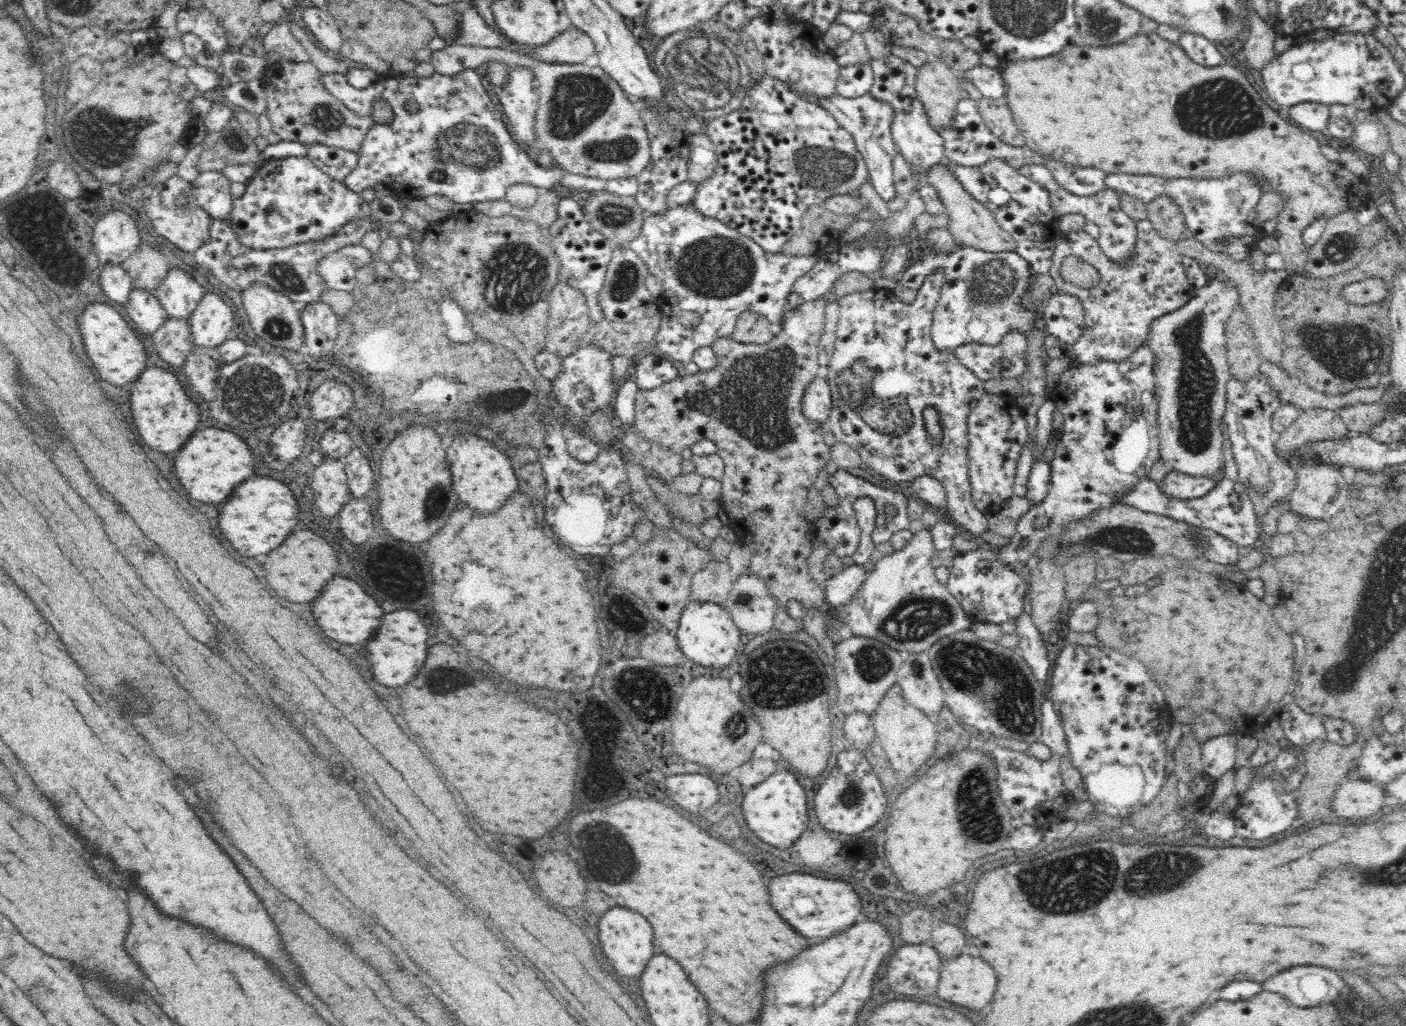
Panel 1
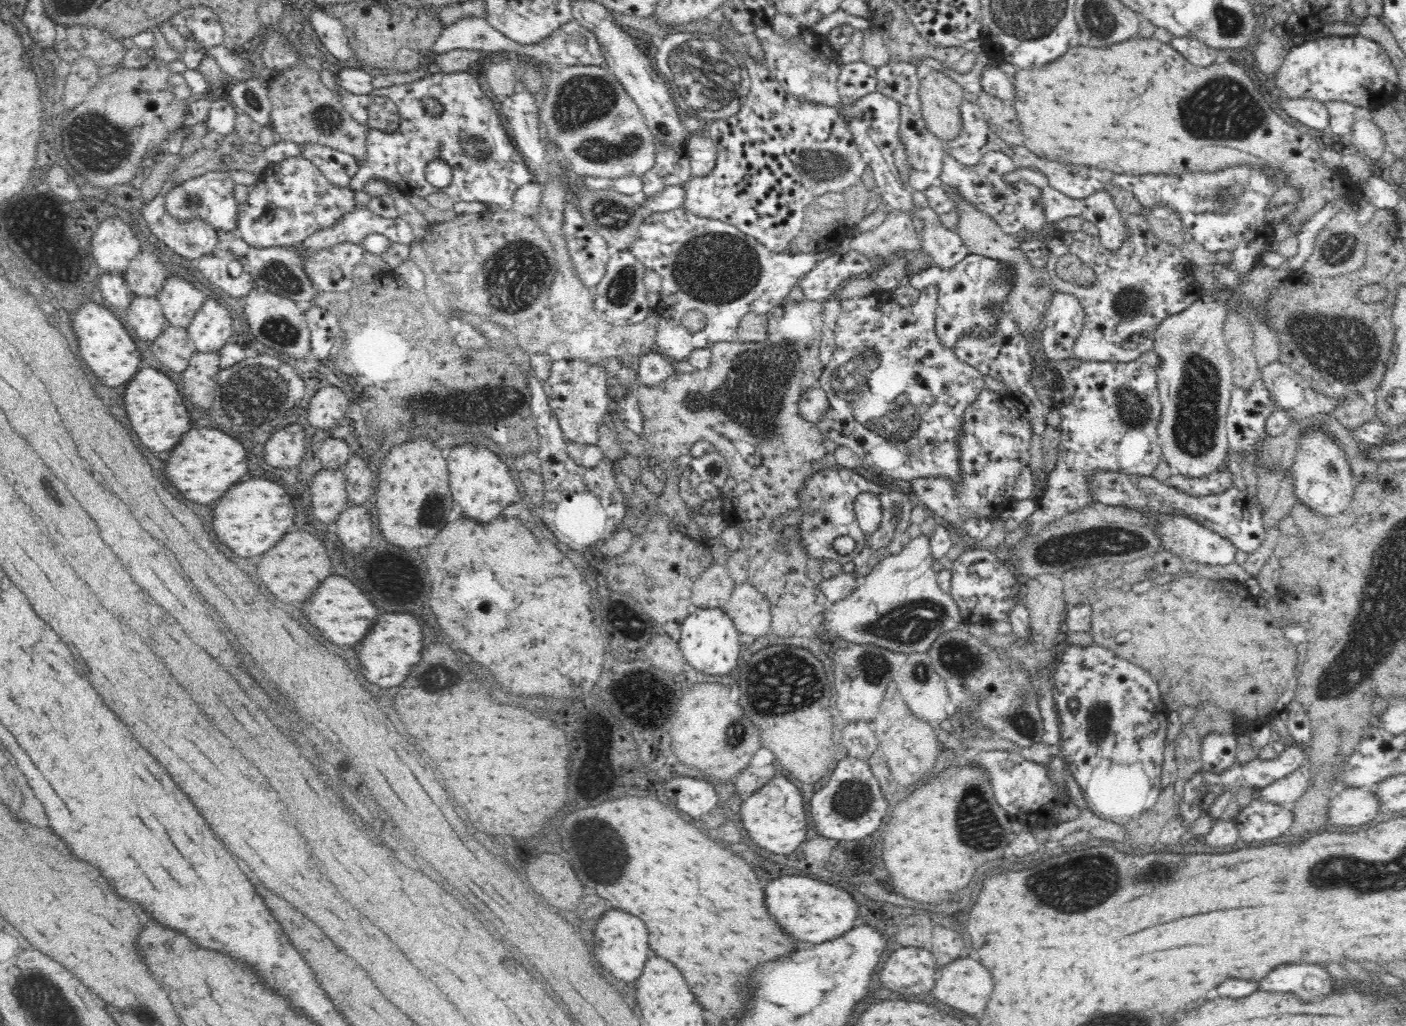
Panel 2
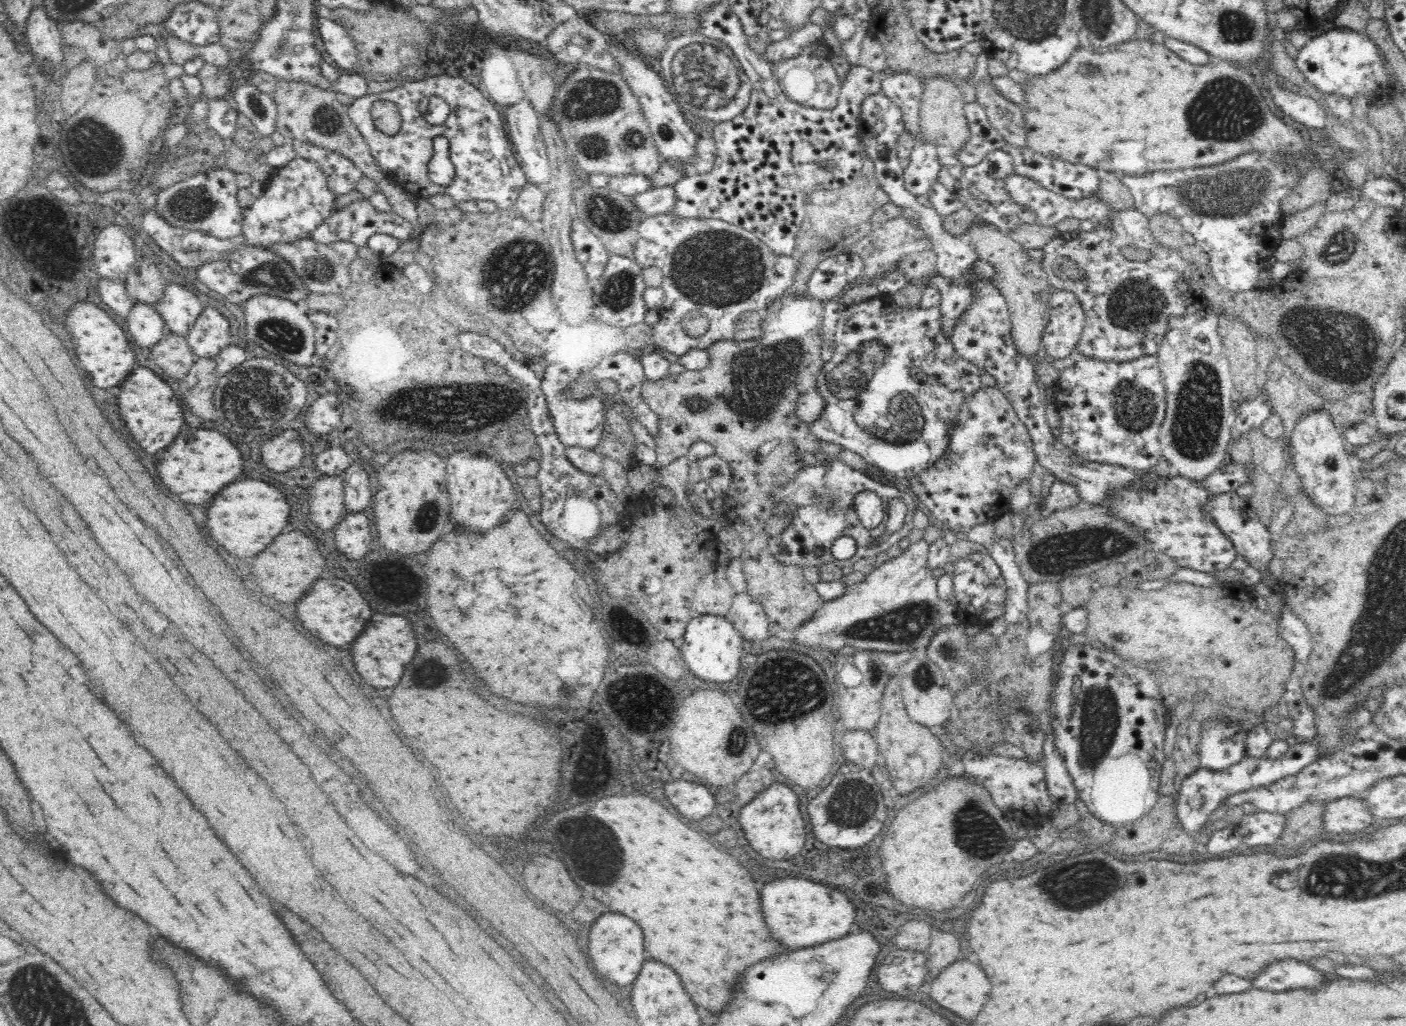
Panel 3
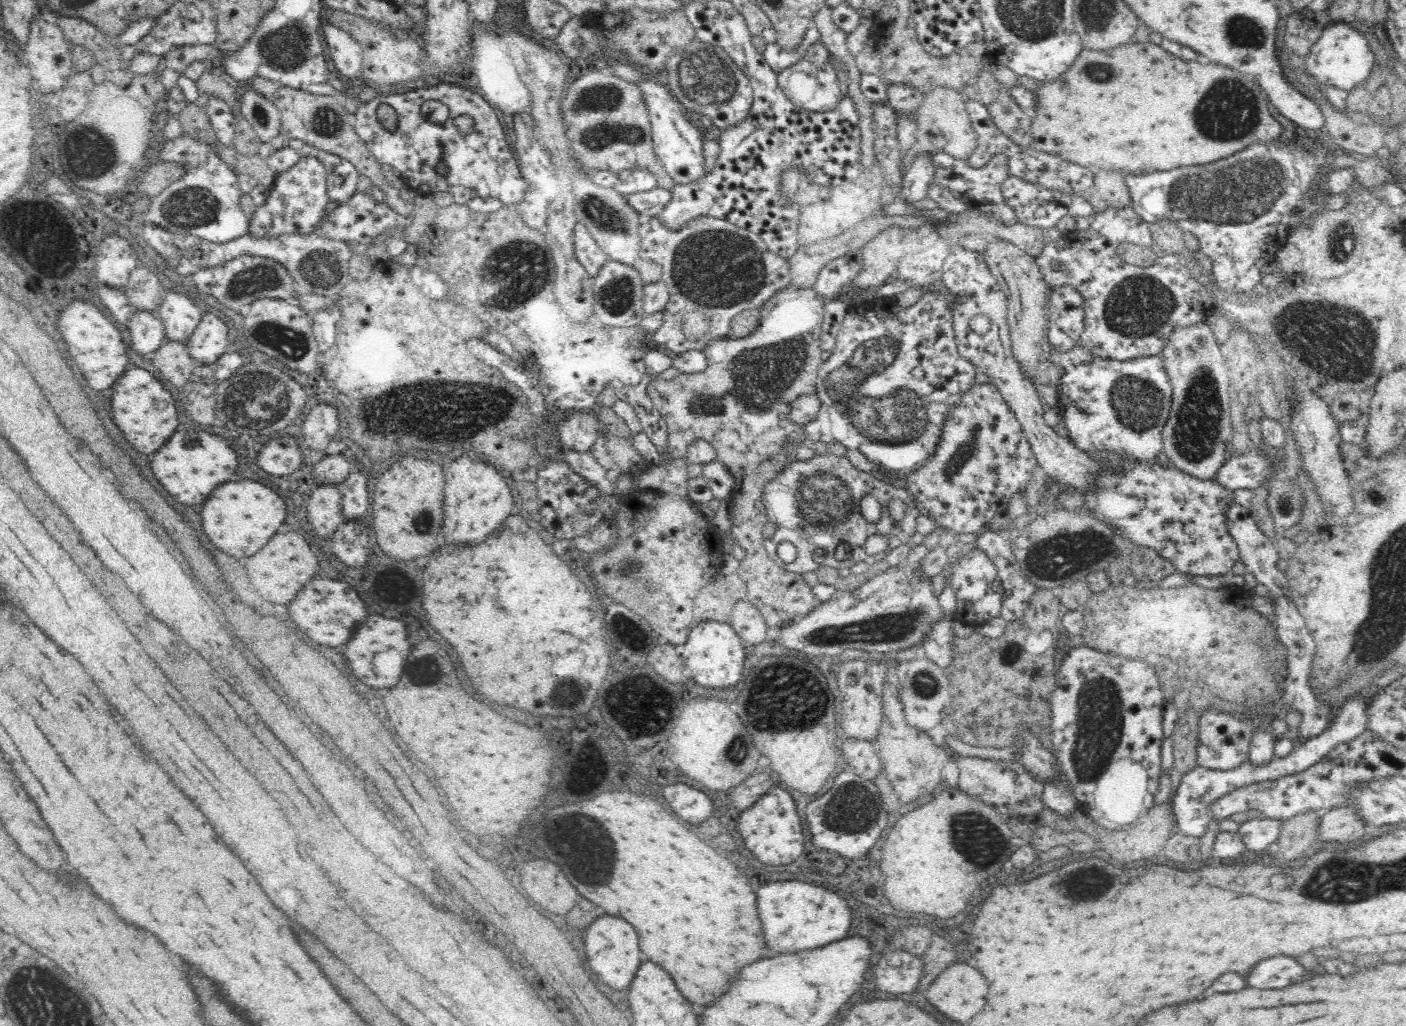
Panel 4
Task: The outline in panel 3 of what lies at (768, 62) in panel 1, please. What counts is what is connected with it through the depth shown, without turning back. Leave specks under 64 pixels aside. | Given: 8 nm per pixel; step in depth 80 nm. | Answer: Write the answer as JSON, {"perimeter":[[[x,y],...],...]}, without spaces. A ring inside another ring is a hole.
{"perimeter":[[[818,40],[805,47],[798,57],[774,64],[772,72],[790,100],[805,107],[831,109],[837,105],[843,90],[838,74],[830,63],[832,55],[832,50],[824,44],[824,40]]]}

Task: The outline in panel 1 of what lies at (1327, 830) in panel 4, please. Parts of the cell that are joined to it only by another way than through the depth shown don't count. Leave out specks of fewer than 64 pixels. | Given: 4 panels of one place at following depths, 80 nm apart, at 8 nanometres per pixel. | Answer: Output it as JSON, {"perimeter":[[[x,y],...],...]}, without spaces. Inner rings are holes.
{"perimeter":[[[1347,777],[1333,795],[1332,814],[1346,820],[1358,820],[1372,816],[1385,805],[1383,789],[1374,787],[1370,781]]]}

